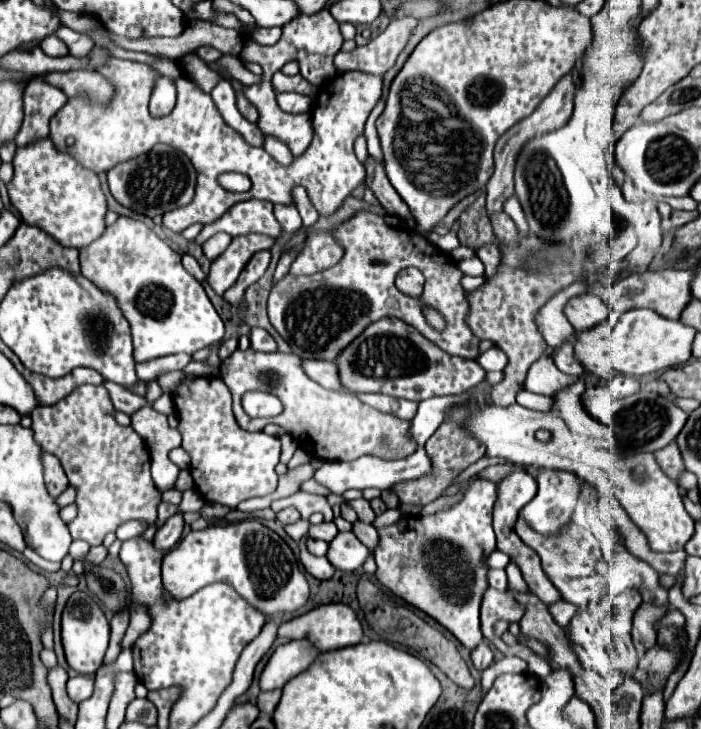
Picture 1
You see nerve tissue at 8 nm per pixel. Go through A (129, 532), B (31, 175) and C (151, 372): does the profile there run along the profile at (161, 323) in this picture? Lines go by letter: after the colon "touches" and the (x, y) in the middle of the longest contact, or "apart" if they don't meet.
A: apart
B: touches (94, 239)
C: touches (164, 355)

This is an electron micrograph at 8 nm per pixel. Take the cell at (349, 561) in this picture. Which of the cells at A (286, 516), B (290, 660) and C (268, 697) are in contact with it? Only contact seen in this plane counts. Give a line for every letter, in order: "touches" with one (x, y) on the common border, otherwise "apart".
A: apart
B: apart
C: apart

